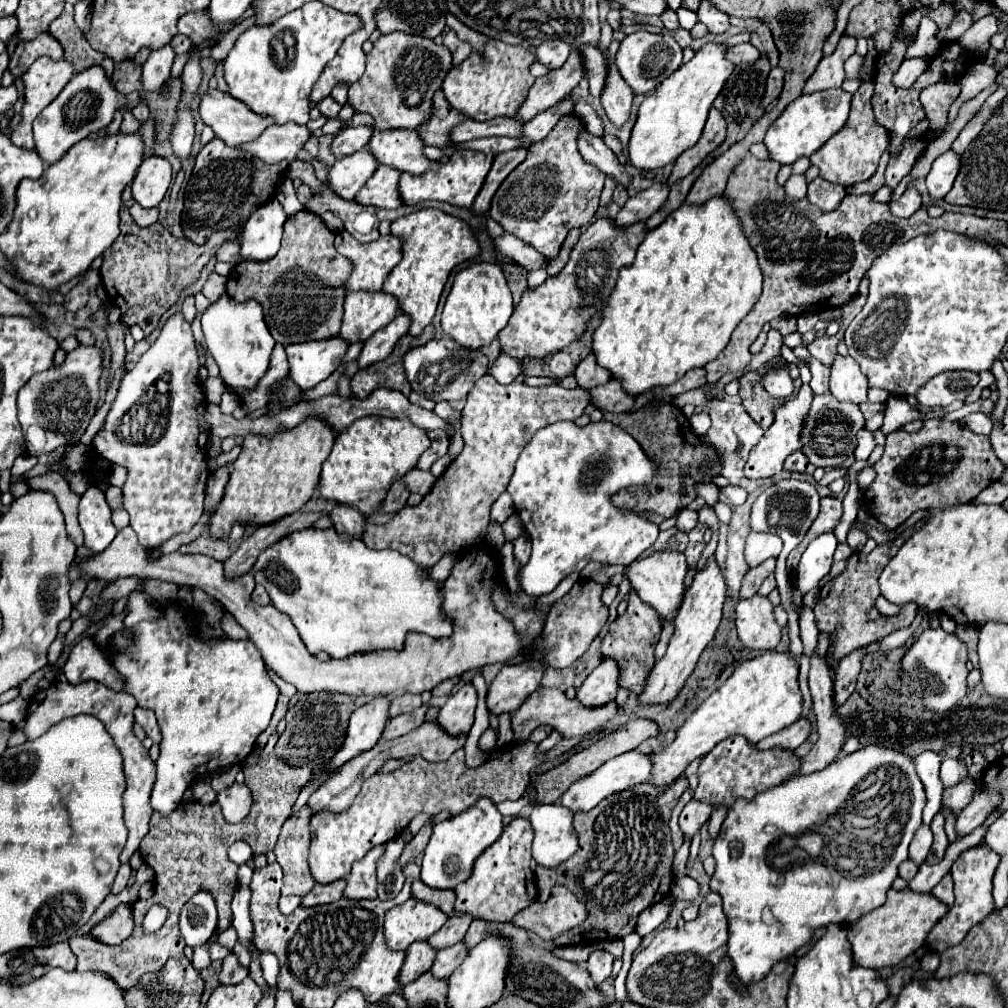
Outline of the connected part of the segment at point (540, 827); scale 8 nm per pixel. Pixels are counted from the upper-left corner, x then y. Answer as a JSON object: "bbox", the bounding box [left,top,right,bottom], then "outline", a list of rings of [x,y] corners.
{"bbox":[497,787,578,867],"outline":[[[532,787],[526,789],[526,793],[518,801],[505,801],[497,804],[497,808],[504,818],[517,815],[519,808],[530,808],[530,819],[534,827],[534,841],[532,841],[532,859],[542,867],[558,867],[562,861],[572,857],[578,849],[578,833],[572,825],[574,813],[568,807],[562,807],[560,803],[544,803],[540,805],[536,801],[536,791]]]}

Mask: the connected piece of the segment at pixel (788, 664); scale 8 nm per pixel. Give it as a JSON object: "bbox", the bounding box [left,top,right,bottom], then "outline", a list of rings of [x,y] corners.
{"bbox":[650,651,804,787],"outline":[[[768,651],[768,653],[760,655],[760,657],[748,659],[748,661],[740,663],[734,669],[734,673],[728,677],[728,681],[718,691],[714,691],[686,719],[686,723],[678,729],[676,739],[674,739],[672,745],[662,749],[660,753],[652,753],[654,769],[652,769],[652,779],[650,781],[660,785],[660,787],[672,783],[674,779],[678,779],[684,773],[684,769],[686,769],[686,765],[690,761],[694,761],[696,757],[704,757],[706,753],[712,751],[712,747],[716,743],[724,741],[730,735],[744,735],[750,743],[758,743],[760,739],[784,729],[788,723],[794,723],[802,715],[802,709],[804,709],[804,699],[802,699],[800,685],[798,685],[798,663],[796,663],[796,657],[790,651]]]}

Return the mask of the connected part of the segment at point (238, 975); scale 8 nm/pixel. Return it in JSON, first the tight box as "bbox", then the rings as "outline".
{"bbox":[220,953,248,985],"outline":[[[230,953],[230,955],[224,959],[222,971],[220,971],[220,983],[224,983],[224,985],[230,985],[230,983],[232,983],[232,985],[234,985],[234,983],[240,983],[246,975],[248,975],[248,969],[238,963],[236,953]]]}

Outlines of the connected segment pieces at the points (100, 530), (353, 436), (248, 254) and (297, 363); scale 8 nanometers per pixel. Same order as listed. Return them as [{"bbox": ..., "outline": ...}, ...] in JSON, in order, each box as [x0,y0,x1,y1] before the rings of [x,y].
[{"bbox":[78,485,118,553],"outline":[[[94,485],[80,499],[78,521],[84,531],[84,545],[94,553],[104,551],[118,533],[110,519],[110,507],[104,499],[104,491]]]},{"bbox":[320,417,430,515],"outline":[[[362,417],[358,421],[354,421],[350,427],[346,427],[338,437],[336,443],[332,447],[330,457],[324,461],[322,465],[322,473],[320,473],[320,495],[324,499],[332,499],[336,503],[344,503],[344,505],[352,505],[356,507],[360,513],[368,515],[376,505],[380,505],[380,501],[384,499],[384,493],[390,489],[390,485],[394,481],[398,481],[408,469],[416,467],[416,461],[420,459],[420,455],[430,447],[430,439],[426,435],[426,431],[422,431],[420,427],[412,425],[410,421],[400,421],[400,419],[388,419],[388,417]]]},{"bbox":[240,199,288,261],"outline":[[[272,199],[256,209],[252,217],[244,225],[244,233],[240,235],[242,259],[250,261],[266,261],[274,257],[280,249],[284,223],[288,215],[284,213],[280,201]]]},{"bbox":[286,335,350,391],"outline":[[[340,335],[324,341],[286,345],[292,379],[304,391],[312,389],[340,367],[348,347],[350,343]]]}]

